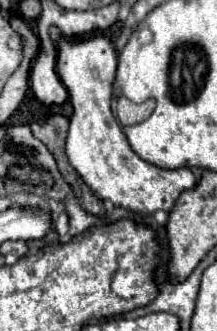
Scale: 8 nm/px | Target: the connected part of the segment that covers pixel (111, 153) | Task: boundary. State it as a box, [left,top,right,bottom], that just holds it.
[57,37,197,215]

